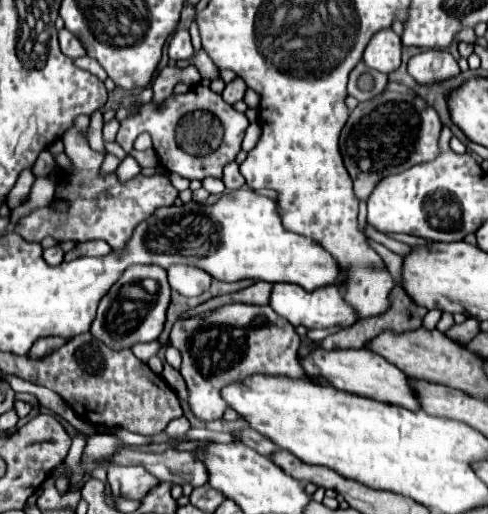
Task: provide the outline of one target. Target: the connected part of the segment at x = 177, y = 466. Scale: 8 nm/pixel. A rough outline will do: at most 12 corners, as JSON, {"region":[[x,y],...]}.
{"region":[[127,449],[111,463],[141,465],[175,485],[205,485],[207,467],[195,451]]}

